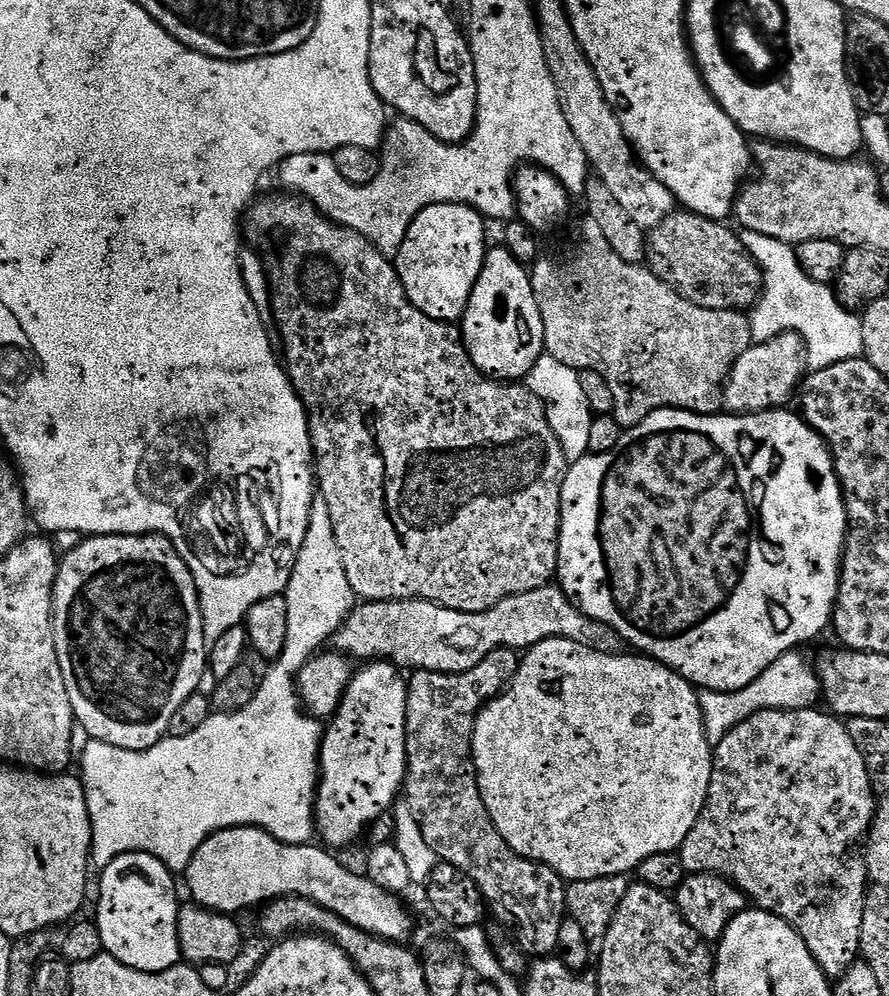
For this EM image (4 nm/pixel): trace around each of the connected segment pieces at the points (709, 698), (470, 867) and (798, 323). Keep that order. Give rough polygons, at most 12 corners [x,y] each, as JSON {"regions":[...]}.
{"regions":[[[803,651],[782,654],[750,686],[699,693],[715,746],[746,718],[821,699]],[[521,657],[407,677],[402,796],[437,861],[474,878],[529,957],[551,957],[566,881],[482,802],[476,715]],[[739,238],[764,275],[753,333],[797,332],[812,370],[863,357],[861,317],[793,245]]]}

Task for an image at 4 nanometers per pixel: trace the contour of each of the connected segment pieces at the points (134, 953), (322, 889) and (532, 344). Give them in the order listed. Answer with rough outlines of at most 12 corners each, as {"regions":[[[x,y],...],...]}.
{"regions":[[[127,852],[100,875],[107,955],[143,972],[181,963],[177,877]],[[223,828],[198,846],[191,899],[237,914],[301,896],[407,941],[399,895],[315,843]],[[489,247],[464,311],[478,370],[520,382],[545,355],[529,269]]]}

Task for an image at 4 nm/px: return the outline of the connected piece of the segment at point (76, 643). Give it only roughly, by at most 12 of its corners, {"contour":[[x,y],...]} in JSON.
{"contour":[[89,536],[52,591],[91,739],[145,752],[201,687],[193,569]]}

